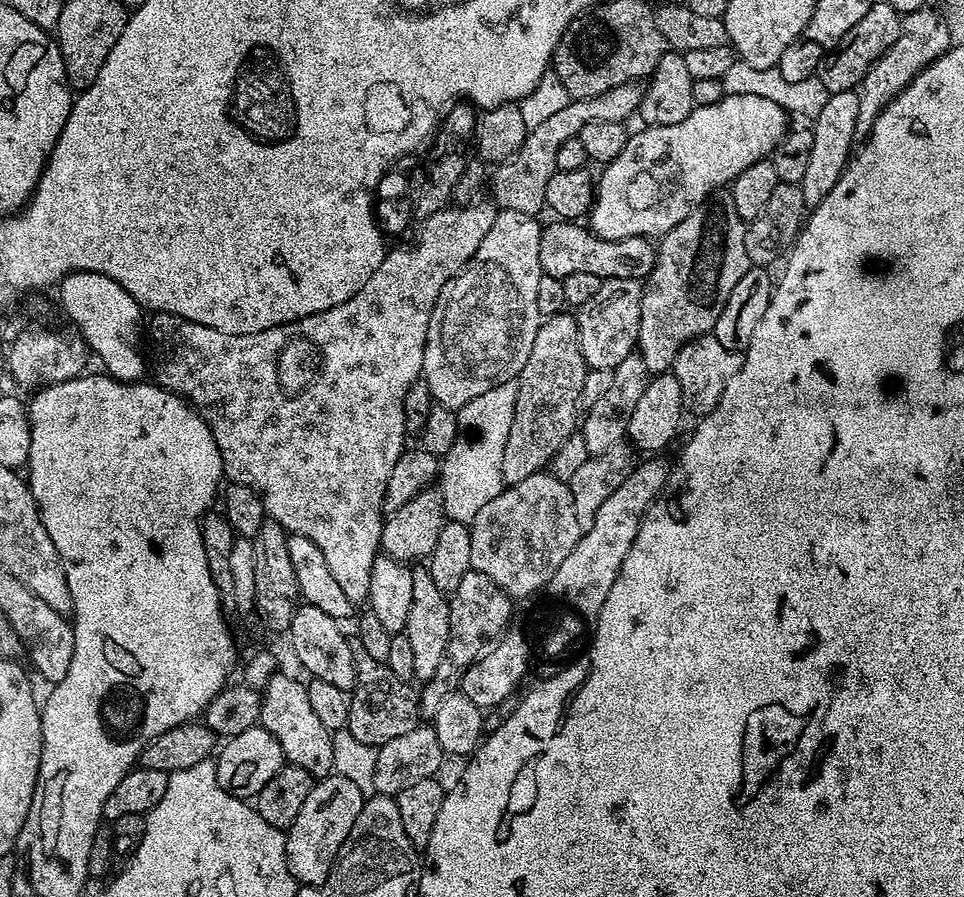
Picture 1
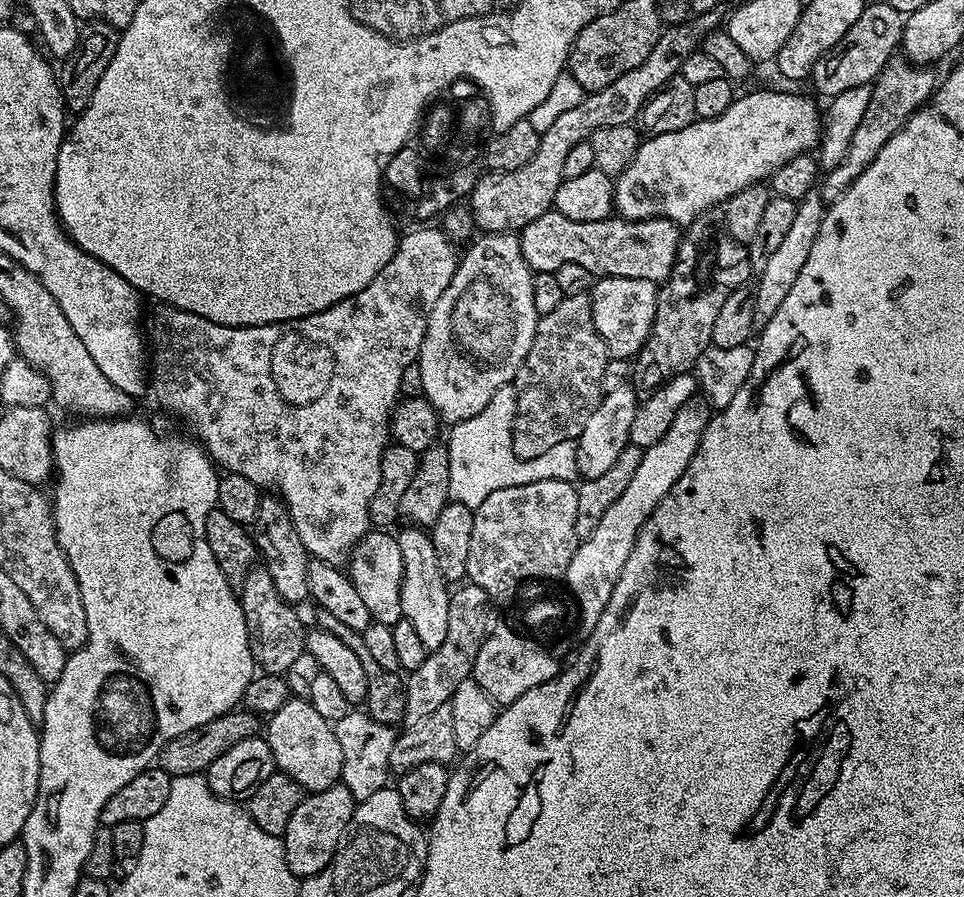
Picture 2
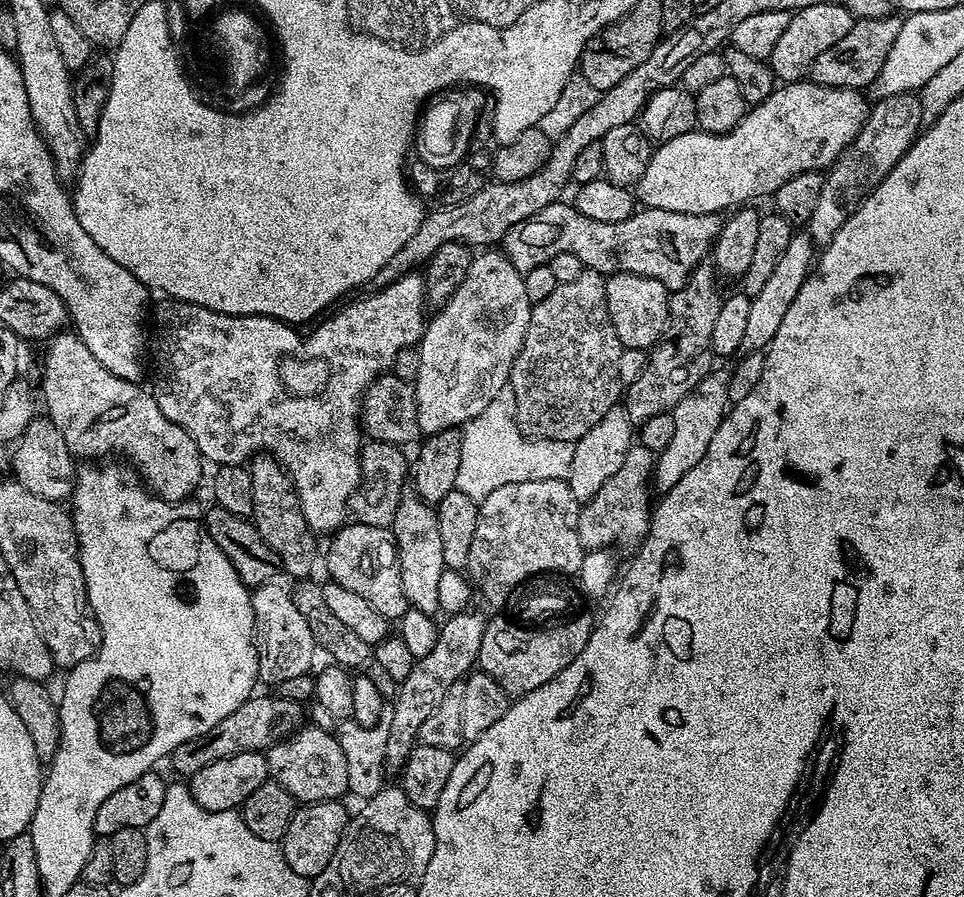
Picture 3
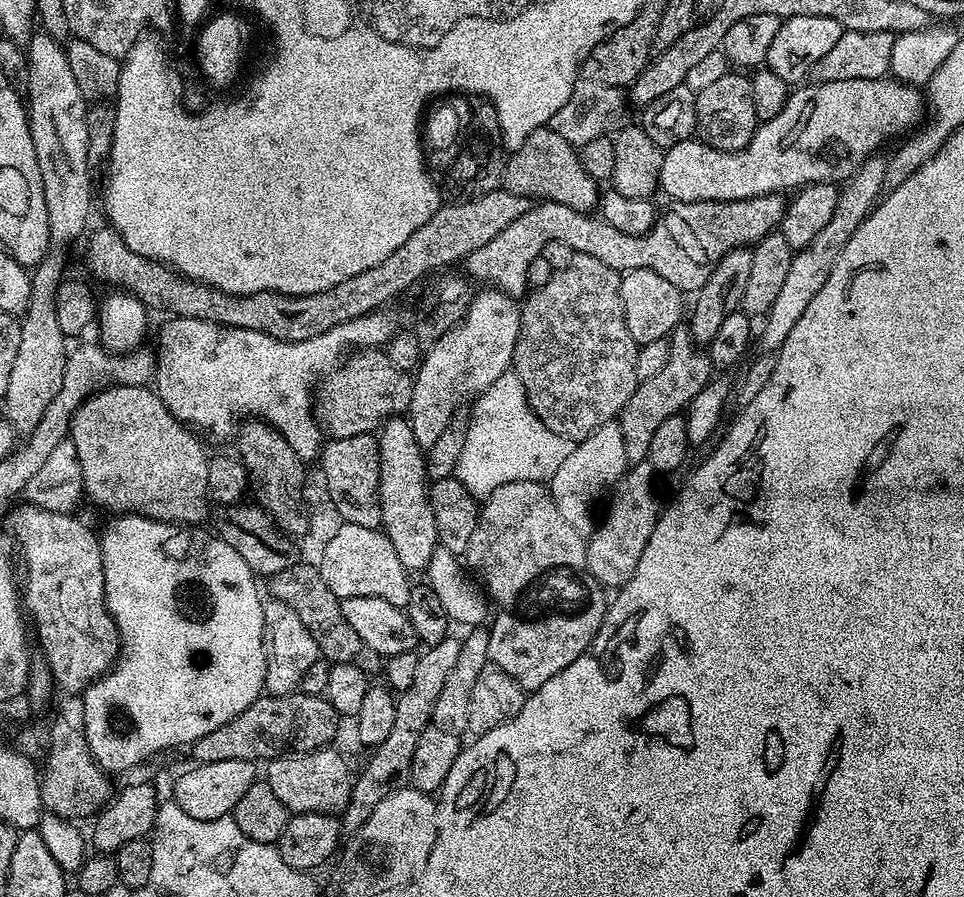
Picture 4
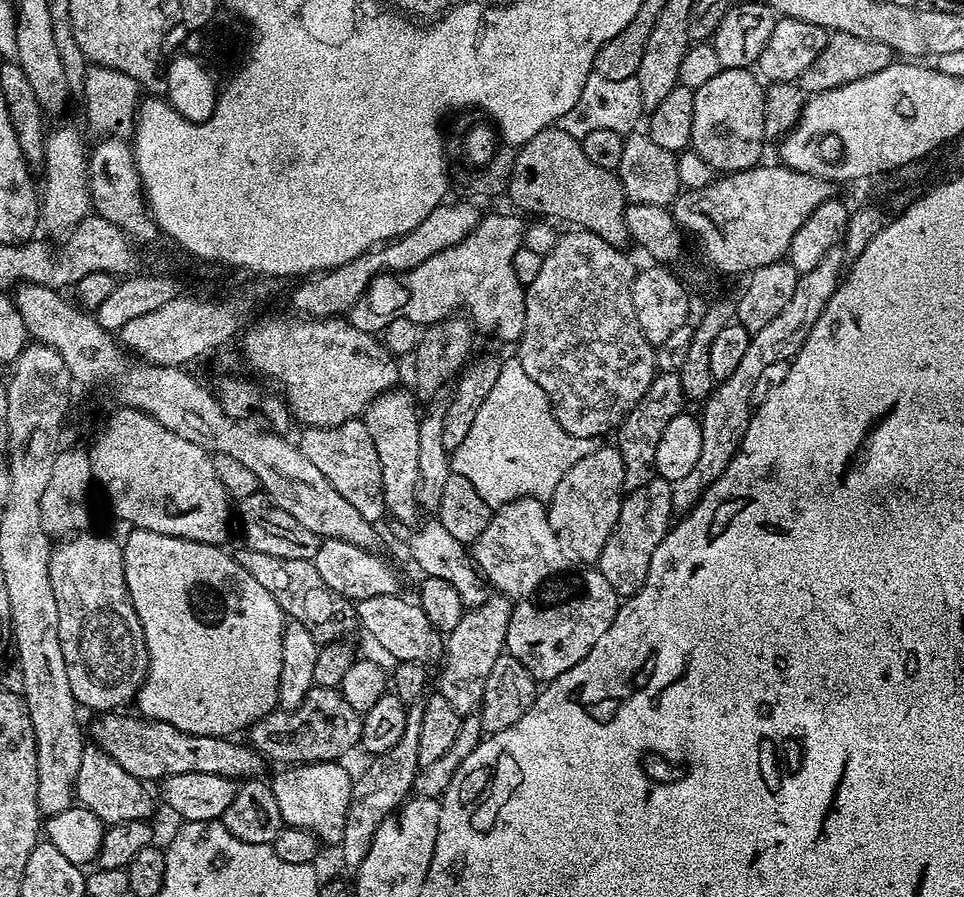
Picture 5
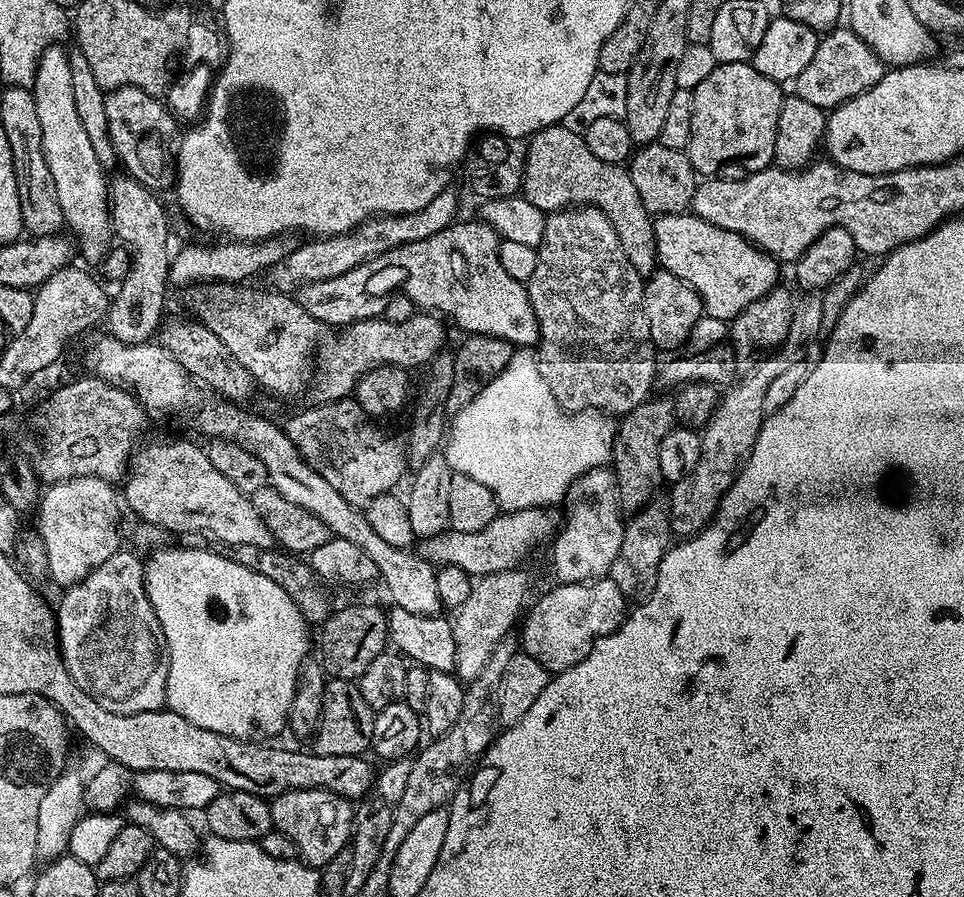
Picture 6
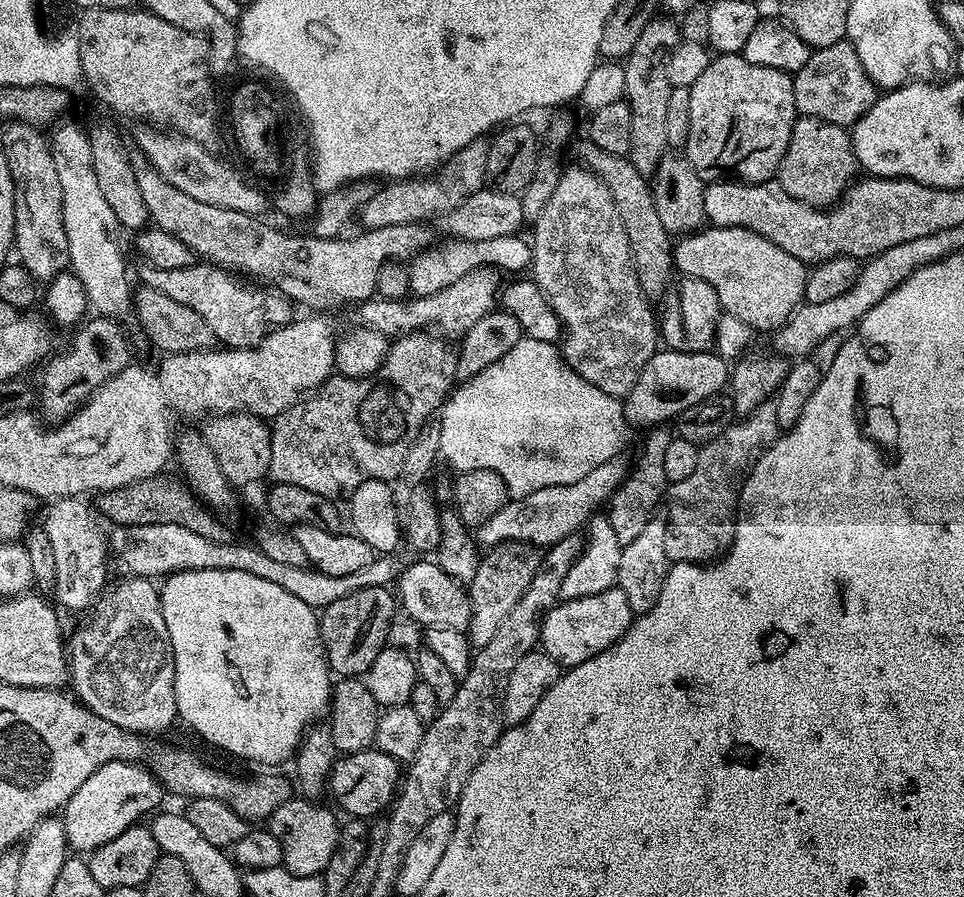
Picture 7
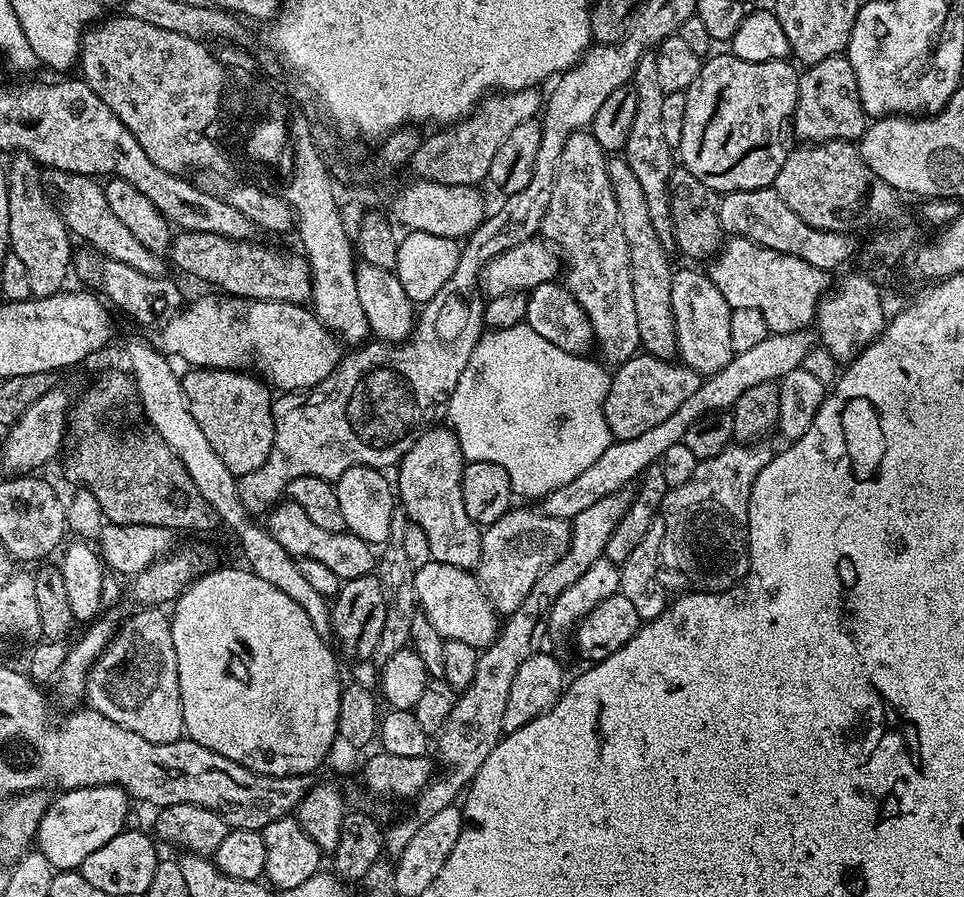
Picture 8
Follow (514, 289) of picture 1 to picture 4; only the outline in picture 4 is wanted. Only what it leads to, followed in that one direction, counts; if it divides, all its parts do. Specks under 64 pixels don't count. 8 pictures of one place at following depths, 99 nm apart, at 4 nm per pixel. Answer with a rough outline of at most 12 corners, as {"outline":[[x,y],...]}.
{"outline":[[477,291],[423,353],[406,419],[425,450],[513,367],[521,305]]}

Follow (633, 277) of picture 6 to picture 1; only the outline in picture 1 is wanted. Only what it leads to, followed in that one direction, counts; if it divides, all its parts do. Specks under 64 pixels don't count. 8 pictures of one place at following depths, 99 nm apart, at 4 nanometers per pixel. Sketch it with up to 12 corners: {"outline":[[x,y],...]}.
{"outline":[[575,315],[547,317],[502,454],[505,485],[578,428],[588,363]]}

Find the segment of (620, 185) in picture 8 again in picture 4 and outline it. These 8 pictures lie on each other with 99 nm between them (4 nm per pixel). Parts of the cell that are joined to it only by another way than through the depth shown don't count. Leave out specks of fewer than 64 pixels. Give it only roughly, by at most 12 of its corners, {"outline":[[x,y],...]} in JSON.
{"outline":[[547,125],[504,163],[502,188],[587,213],[598,181]]}

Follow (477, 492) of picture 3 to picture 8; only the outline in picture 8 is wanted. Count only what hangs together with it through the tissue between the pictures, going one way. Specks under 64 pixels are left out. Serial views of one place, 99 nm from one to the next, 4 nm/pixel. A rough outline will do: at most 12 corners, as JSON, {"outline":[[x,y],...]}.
{"outline":[[485,331],[446,413],[517,497],[614,443],[603,363]]}

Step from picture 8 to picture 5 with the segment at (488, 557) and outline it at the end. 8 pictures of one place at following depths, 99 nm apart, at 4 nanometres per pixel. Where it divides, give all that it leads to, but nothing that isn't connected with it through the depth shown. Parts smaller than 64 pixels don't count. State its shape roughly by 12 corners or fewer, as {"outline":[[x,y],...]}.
{"outline":[[490,594],[447,633],[438,691],[479,709],[513,601]]}

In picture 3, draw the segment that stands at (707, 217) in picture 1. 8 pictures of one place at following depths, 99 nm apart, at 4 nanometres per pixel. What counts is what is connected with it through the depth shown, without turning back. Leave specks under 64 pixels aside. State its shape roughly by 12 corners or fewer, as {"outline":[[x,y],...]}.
{"outline":[[711,263],[668,297],[668,325],[622,396],[671,412],[713,371],[722,299]]}

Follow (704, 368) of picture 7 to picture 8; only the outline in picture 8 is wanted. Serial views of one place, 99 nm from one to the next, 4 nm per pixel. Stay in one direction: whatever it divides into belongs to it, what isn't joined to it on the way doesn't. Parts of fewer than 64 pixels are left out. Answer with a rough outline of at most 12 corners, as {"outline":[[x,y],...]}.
{"outline":[[637,354],[611,373],[604,413],[616,440],[666,422],[699,372]]}

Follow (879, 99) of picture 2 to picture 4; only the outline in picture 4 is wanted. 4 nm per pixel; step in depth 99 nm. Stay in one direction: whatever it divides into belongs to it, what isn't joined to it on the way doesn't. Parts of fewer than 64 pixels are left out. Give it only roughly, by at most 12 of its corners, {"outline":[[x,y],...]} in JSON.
{"outline":[[869,156],[843,181],[834,218],[793,255],[759,329],[776,350],[822,290],[842,246],[886,188]]}

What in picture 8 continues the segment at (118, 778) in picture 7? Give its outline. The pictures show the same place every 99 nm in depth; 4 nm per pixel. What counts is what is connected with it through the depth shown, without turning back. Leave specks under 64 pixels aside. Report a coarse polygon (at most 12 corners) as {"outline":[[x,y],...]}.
{"outline":[[116,784],[69,788],[49,803],[35,847],[76,870],[125,831]]}

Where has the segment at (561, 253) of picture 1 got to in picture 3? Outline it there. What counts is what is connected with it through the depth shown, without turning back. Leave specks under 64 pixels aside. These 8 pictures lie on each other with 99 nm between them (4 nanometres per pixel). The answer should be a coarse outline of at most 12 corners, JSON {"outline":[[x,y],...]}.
{"outline":[[557,202],[502,251],[521,274],[569,252],[674,293],[705,263],[714,212],[641,207],[594,222]]}

